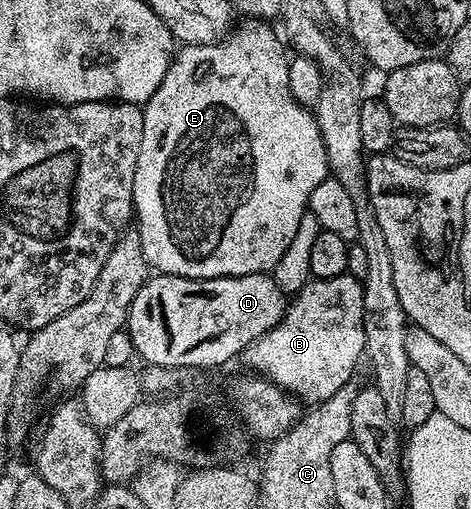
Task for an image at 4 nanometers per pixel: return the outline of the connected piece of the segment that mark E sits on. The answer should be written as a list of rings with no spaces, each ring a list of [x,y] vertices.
[[[245,18],[242,21],[238,28],[236,25],[225,39],[218,40],[215,44],[184,45],[174,55],[167,74],[163,74],[163,82],[159,82],[155,94],[151,94],[151,98],[143,105],[143,142],[139,146],[139,158],[135,166],[133,183],[135,231],[139,234],[139,242],[143,246],[143,258],[154,273],[163,276],[206,280],[220,276],[268,273],[277,265],[279,258],[283,258],[287,246],[291,246],[295,238],[295,230],[299,230],[299,222],[307,215],[311,192],[330,175],[327,150],[319,134],[317,117],[310,109],[295,102],[289,89],[290,57],[285,56],[286,45],[282,37],[278,33],[277,37],[269,29],[268,23],[256,18]]]

